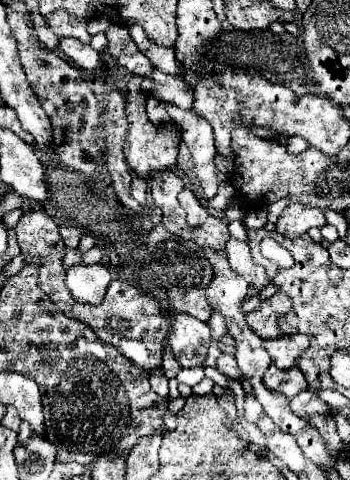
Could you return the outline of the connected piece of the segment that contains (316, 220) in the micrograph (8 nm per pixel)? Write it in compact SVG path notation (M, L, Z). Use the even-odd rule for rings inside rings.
M291 203L277 219L275 231L283 237L293 239L297 235L307 233L311 227L323 227L323 225L325 225L325 217L319 209L303 203Z

